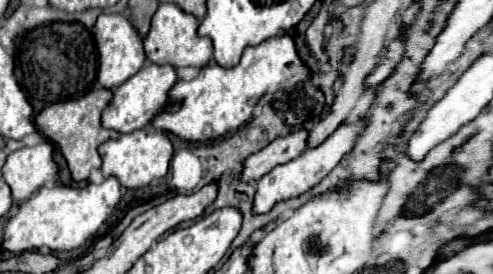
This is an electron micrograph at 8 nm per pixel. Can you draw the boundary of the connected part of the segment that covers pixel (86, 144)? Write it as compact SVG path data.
M96 88L92 92L88 92L82 98L76 100L64 100L64 102L56 102L46 106L38 116L36 116L36 126L38 130L54 144L58 144L62 156L68 162L72 180L80 182L80 180L88 180L90 172L94 168L100 168L102 160L98 154L98 146L106 140L114 140L120 134L114 130L106 130L100 124L100 114L102 110L108 106L108 102L112 100L112 92L106 88Z

